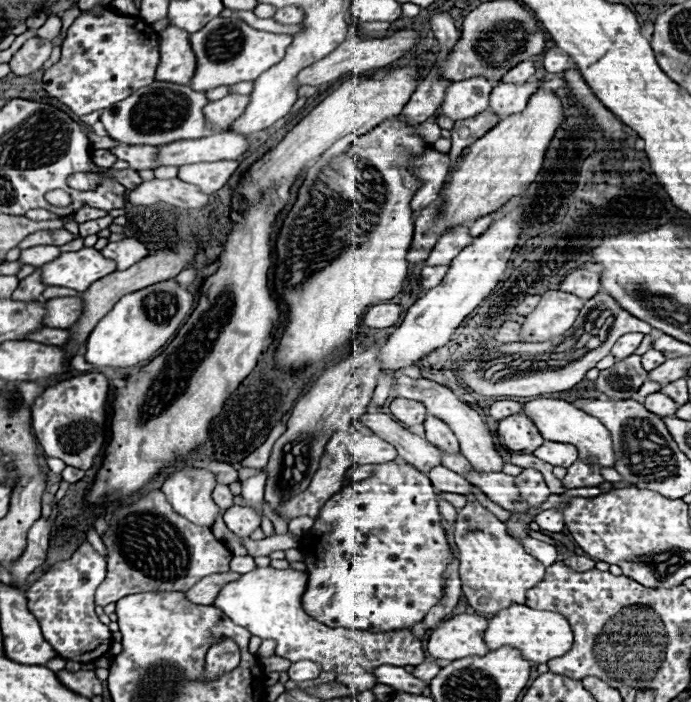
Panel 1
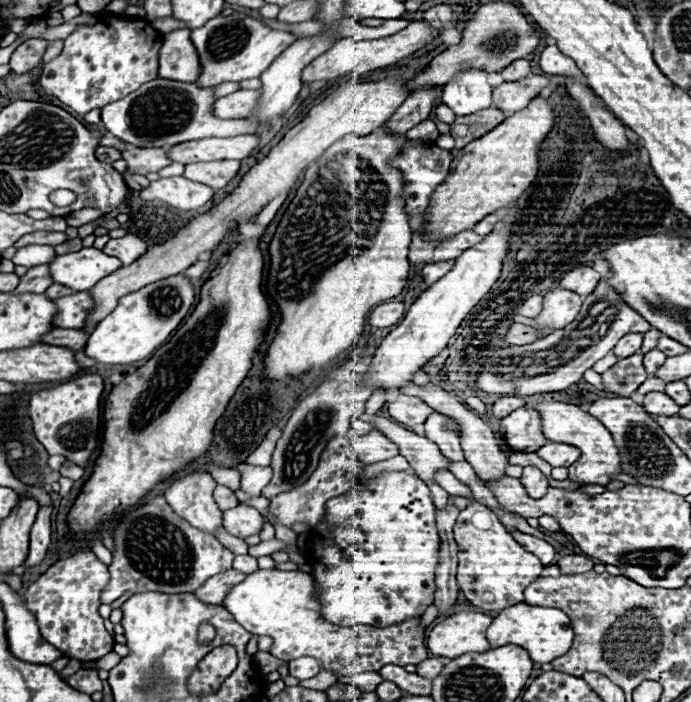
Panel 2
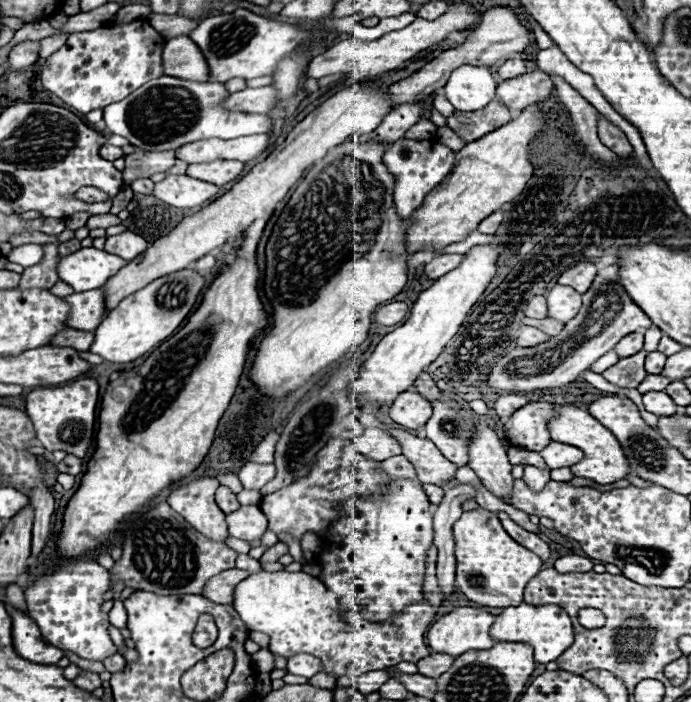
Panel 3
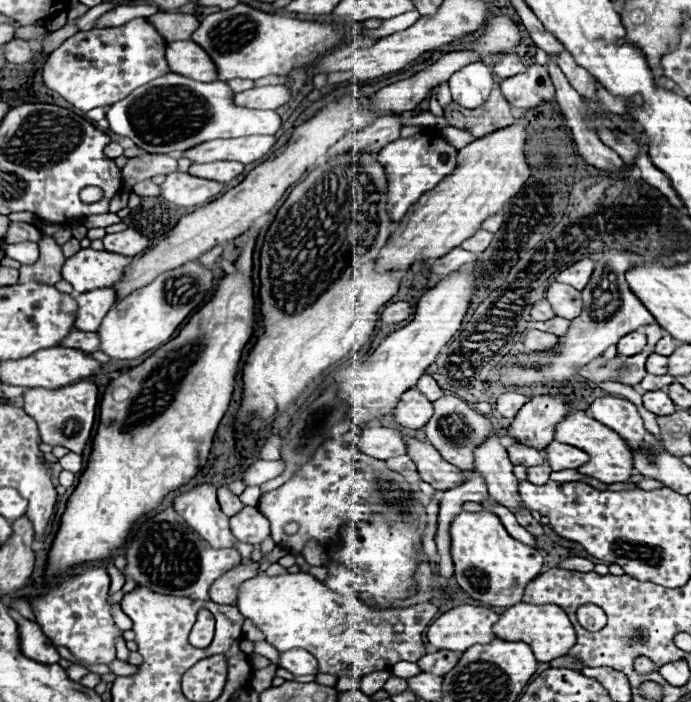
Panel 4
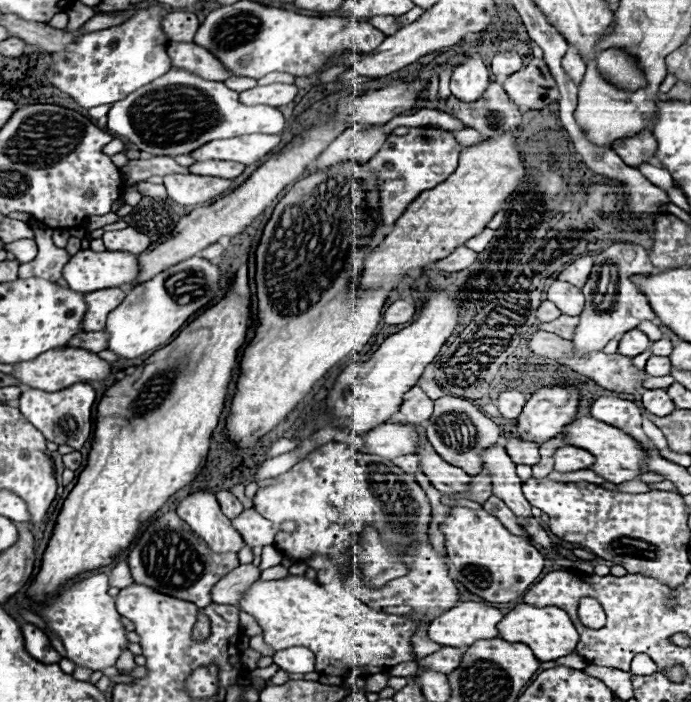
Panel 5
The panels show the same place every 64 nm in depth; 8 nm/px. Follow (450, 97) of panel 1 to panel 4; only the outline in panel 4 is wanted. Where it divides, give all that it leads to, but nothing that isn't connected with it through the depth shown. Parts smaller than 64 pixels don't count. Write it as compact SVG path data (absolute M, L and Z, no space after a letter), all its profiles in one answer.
M472 62L458 72L452 74L450 82L452 100L462 108L476 108L482 106L494 88L494 78L490 66L484 62Z

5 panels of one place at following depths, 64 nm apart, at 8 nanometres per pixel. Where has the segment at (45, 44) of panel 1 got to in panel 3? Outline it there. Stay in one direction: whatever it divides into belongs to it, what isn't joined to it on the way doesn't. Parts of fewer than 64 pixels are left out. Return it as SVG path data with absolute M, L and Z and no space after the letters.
M32 40L20 42L20 44L16 44L16 46L10 50L8 64L10 64L10 68L14 68L14 70L24 70L24 68L36 64L38 52L40 52L40 42L32 42Z

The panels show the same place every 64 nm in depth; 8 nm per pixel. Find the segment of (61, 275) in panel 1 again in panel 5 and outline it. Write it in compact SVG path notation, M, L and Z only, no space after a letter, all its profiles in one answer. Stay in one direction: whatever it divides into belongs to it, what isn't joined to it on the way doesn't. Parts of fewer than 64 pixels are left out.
M80 250L64 266L64 280L76 292L96 292L102 288L120 288L136 278L136 254Z

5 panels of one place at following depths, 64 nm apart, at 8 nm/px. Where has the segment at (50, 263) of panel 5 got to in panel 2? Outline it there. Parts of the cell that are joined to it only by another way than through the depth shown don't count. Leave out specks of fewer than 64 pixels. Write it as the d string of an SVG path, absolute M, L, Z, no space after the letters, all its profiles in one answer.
M48 264L42 266L34 266L30 268L22 278L20 284L16 286L16 294L26 294L26 292L34 292L34 294L42 294L48 286L52 286L52 278L48 274Z

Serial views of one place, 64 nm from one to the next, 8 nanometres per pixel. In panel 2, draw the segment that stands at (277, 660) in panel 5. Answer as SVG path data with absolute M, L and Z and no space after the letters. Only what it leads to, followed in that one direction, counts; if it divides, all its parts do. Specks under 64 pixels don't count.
M298 658L298 660L292 660L292 662L288 662L288 668L290 668L290 676L294 676L298 680L314 678L322 670L320 662L316 662L314 658Z

